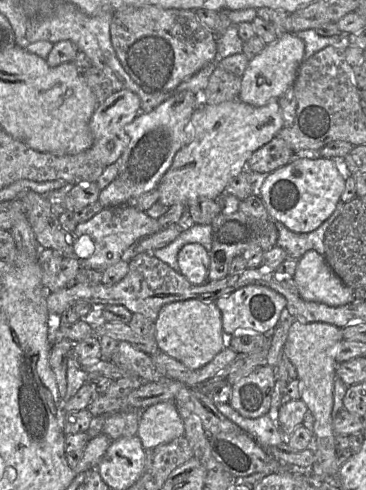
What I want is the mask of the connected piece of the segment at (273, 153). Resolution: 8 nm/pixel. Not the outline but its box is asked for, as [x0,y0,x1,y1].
[248,136,297,173]

